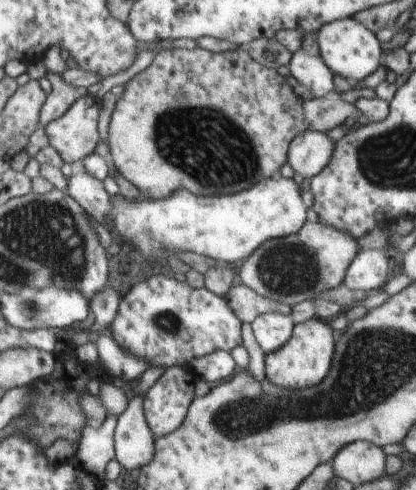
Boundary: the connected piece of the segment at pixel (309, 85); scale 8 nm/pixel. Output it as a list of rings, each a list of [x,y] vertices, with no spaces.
[[[302,49],[292,55],[289,73],[300,89],[309,89],[315,98],[322,98],[334,91],[333,76],[321,55],[305,53]]]

